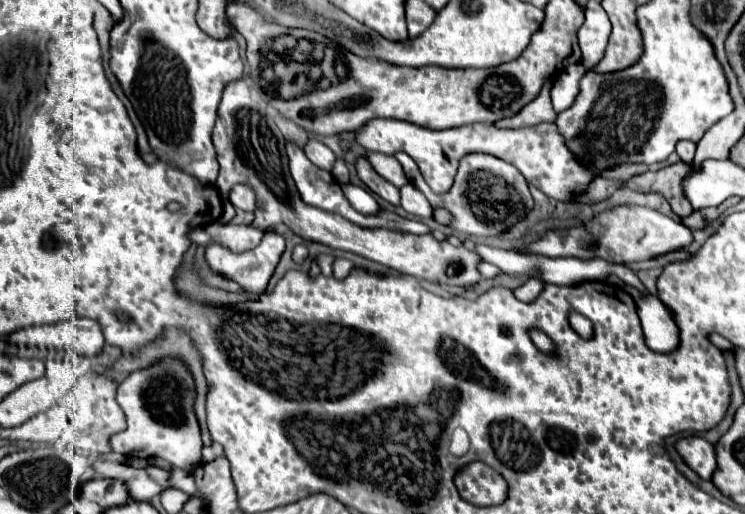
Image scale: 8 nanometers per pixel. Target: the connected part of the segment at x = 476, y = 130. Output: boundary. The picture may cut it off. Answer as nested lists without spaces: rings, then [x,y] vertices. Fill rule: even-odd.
[[[372,119],[368,121],[368,125],[358,129],[356,143],[368,151],[380,151],[390,155],[398,151],[408,153],[416,161],[422,177],[434,193],[444,193],[452,187],[460,157],[468,153],[490,153],[512,163],[526,177],[528,183],[538,187],[548,197],[564,203],[572,203],[576,197],[584,195],[590,181],[598,175],[594,169],[586,169],[576,159],[576,155],[568,149],[564,137],[560,135],[556,123],[540,123],[522,129],[500,129],[488,123],[472,123],[446,131],[432,131],[408,121]]]

